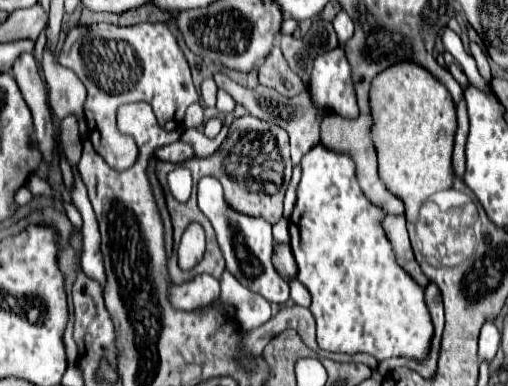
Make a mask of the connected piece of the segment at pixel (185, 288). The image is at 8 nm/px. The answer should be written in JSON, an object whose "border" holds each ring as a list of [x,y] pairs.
{"border":[[[199,274],[191,282],[181,286],[171,284],[171,306],[177,310],[195,310],[199,306],[207,306],[219,298],[219,282],[213,276]]]}

